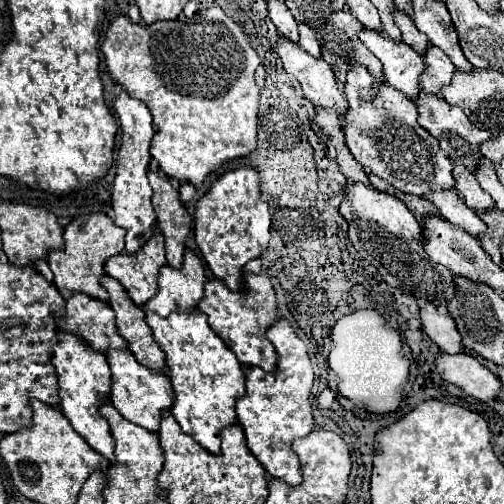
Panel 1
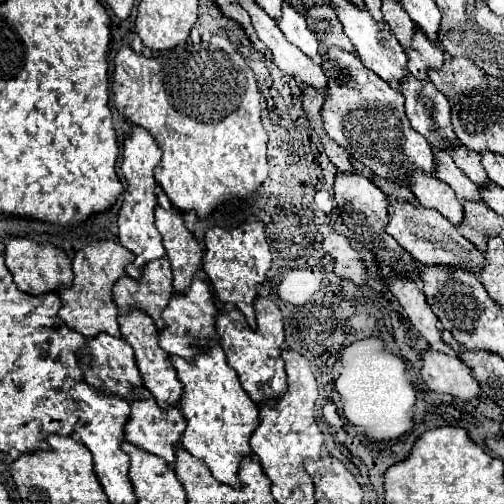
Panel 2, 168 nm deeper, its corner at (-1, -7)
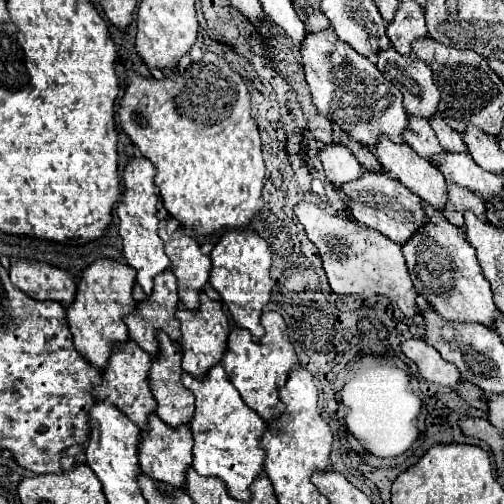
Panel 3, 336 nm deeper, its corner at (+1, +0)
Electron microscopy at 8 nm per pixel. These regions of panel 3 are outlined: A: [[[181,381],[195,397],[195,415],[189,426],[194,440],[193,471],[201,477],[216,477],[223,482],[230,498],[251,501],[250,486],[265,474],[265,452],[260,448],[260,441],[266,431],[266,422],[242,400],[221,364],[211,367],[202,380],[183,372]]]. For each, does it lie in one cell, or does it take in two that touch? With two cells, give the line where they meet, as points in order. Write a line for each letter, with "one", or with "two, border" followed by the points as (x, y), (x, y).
A: one

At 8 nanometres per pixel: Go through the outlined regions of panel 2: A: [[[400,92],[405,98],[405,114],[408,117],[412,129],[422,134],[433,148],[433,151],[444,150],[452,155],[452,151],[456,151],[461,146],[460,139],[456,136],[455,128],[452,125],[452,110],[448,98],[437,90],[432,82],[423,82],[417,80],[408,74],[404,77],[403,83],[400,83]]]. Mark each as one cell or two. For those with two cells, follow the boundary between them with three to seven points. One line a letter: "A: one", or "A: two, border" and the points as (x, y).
A: one

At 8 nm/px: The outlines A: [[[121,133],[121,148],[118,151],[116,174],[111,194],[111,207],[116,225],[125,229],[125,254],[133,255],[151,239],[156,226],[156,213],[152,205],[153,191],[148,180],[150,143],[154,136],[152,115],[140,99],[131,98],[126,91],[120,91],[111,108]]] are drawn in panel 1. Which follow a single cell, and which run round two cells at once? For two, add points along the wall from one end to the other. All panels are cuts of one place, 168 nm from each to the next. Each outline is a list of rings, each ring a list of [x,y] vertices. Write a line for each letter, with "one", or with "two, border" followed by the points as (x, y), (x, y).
A: one

